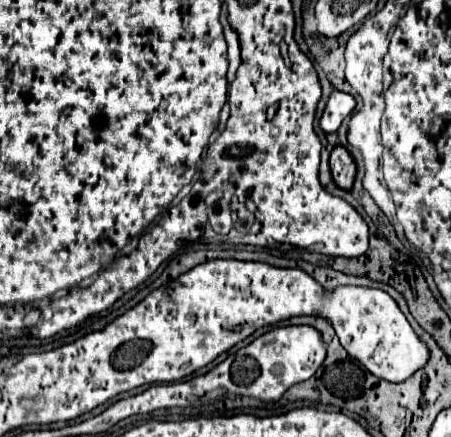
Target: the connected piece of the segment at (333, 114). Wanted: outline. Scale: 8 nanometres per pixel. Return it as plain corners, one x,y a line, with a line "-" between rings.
332,91
326,107
324,107
324,113
320,117
320,127
324,133
334,133
338,131
342,119
346,115
350,115
356,107
356,101
352,95
348,93
342,93
342,91

